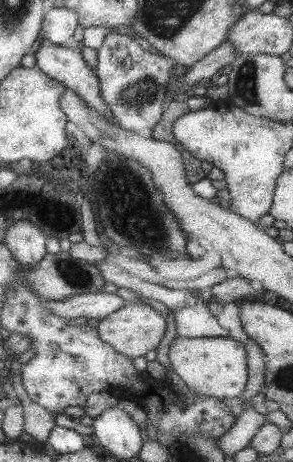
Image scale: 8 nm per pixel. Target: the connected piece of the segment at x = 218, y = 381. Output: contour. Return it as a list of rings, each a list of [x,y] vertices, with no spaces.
[[[177,336],[170,347],[170,364],[176,374],[196,393],[209,397],[241,397],[250,380],[247,349],[233,338]]]

